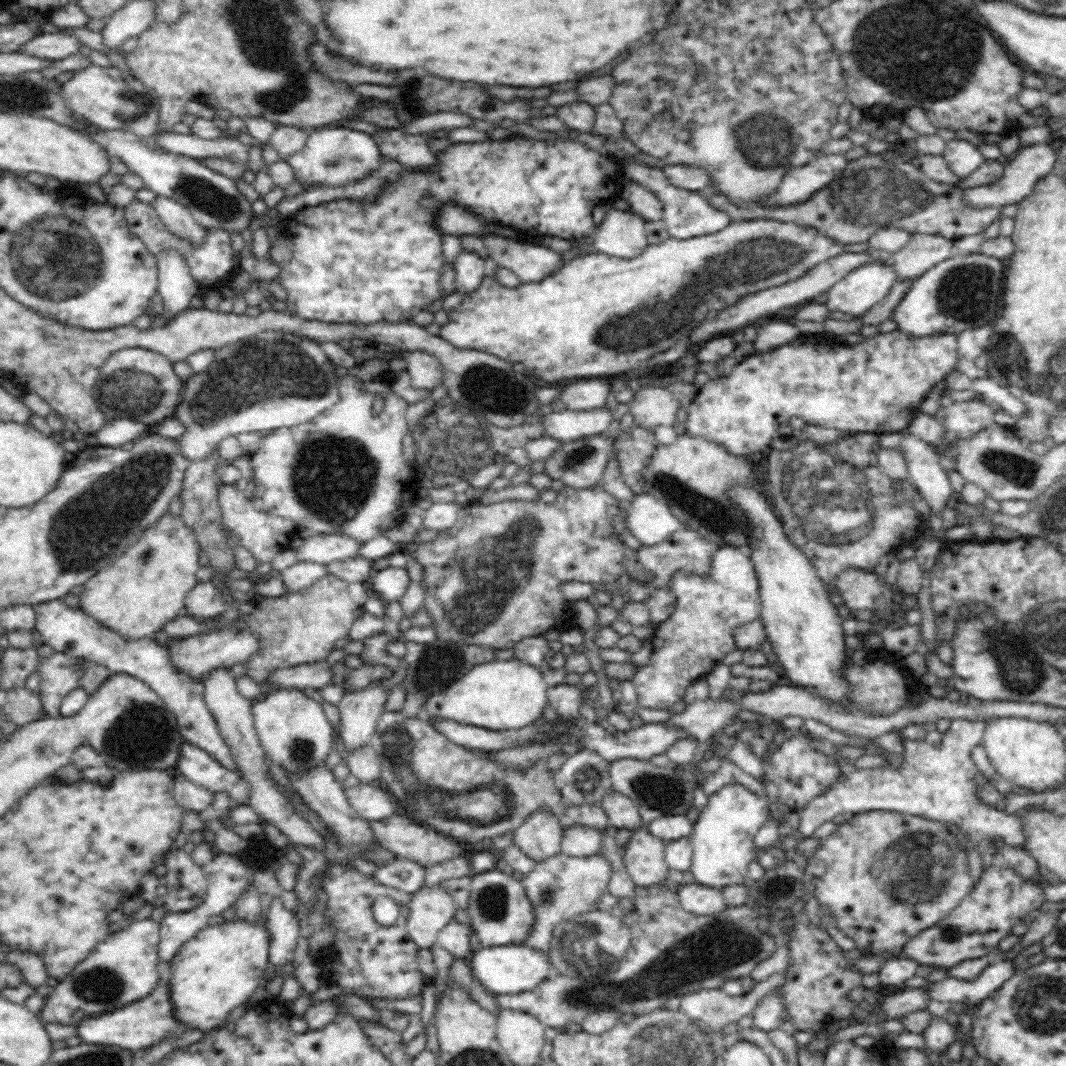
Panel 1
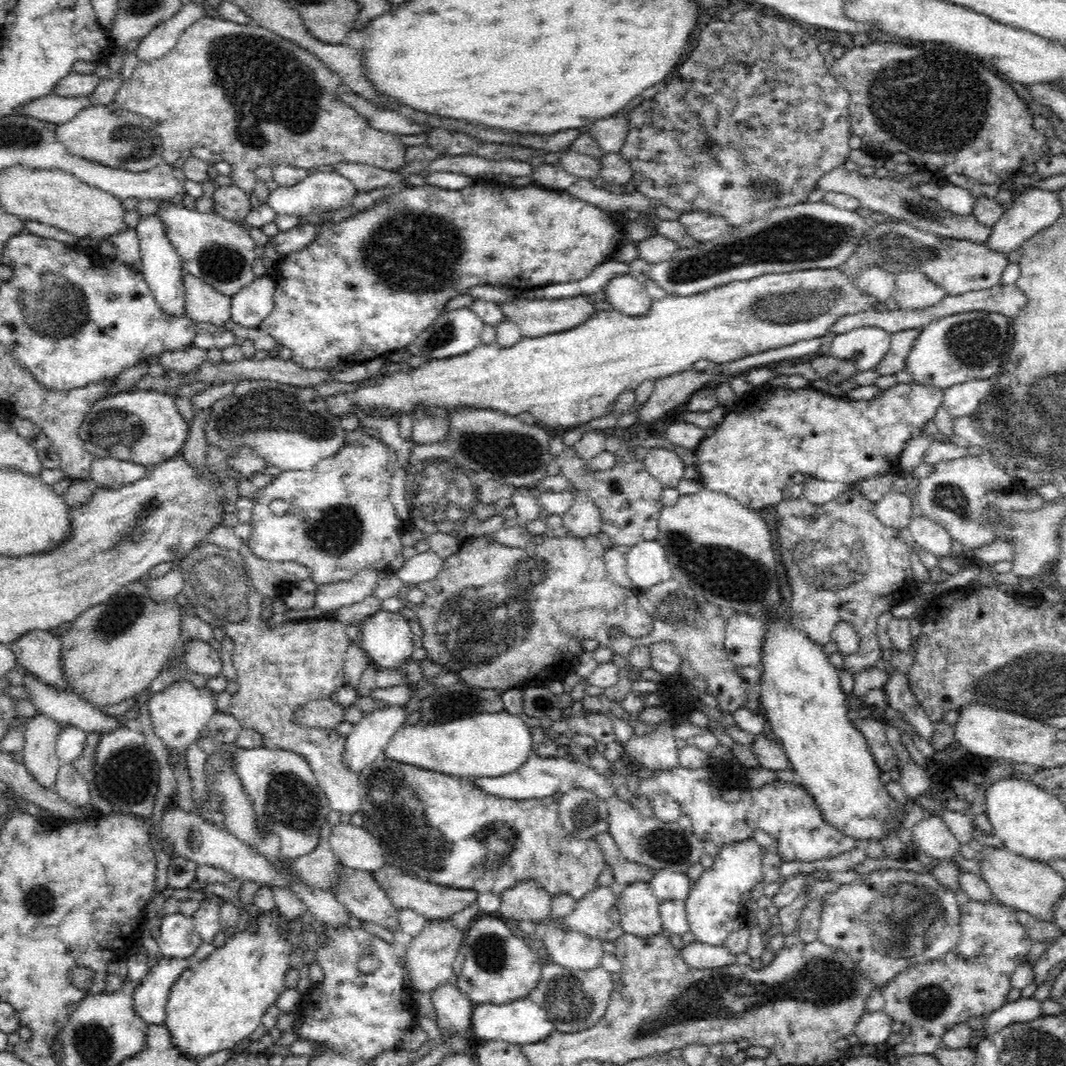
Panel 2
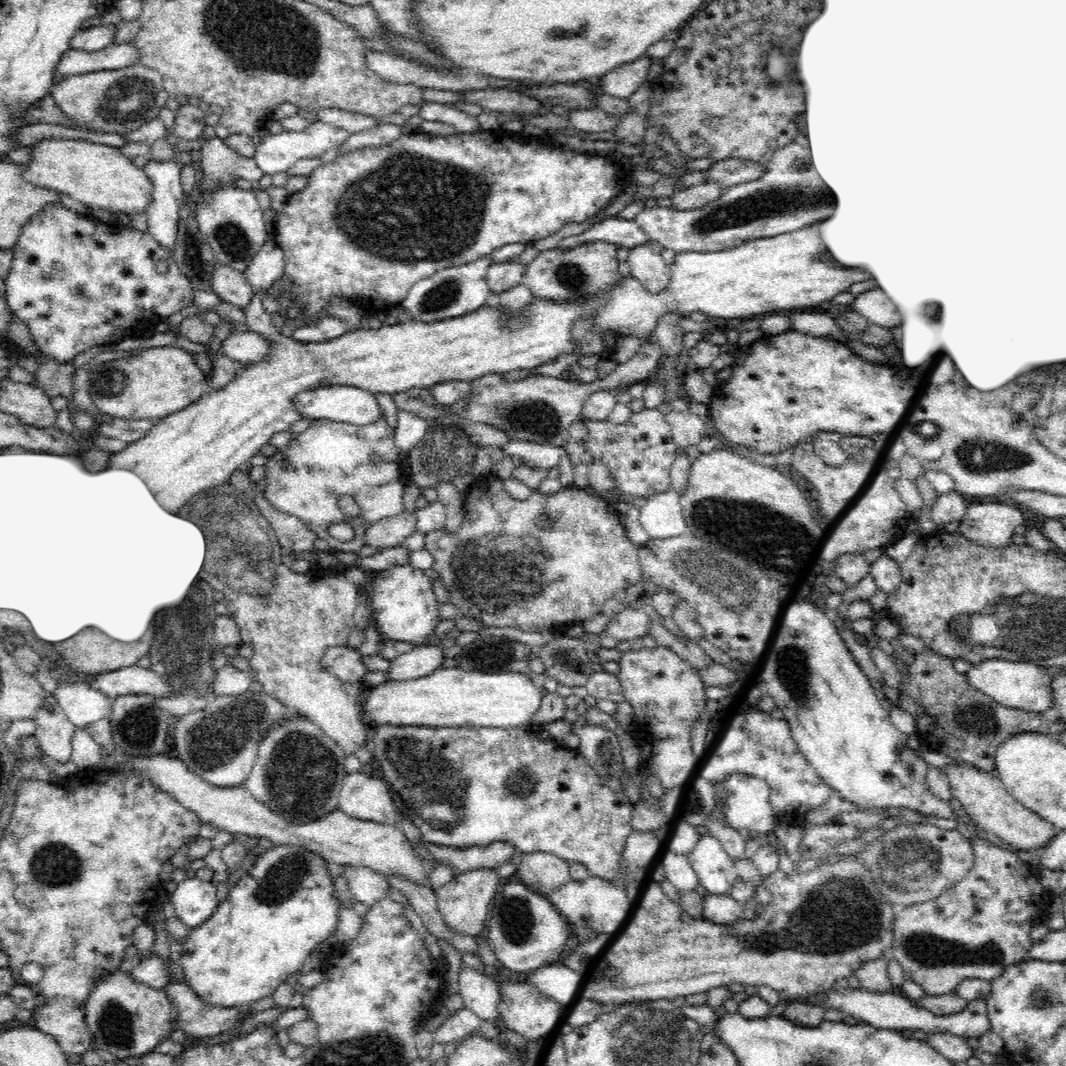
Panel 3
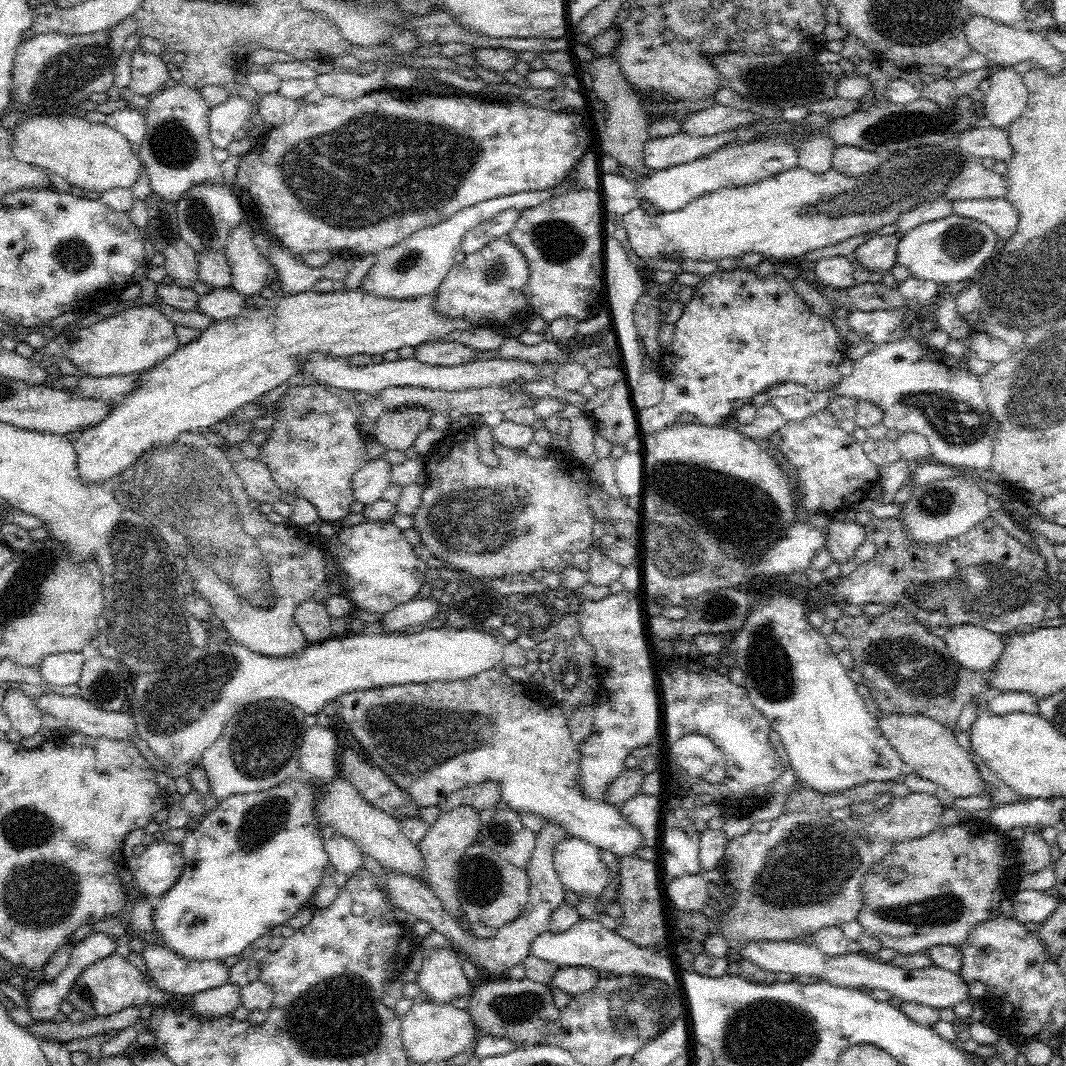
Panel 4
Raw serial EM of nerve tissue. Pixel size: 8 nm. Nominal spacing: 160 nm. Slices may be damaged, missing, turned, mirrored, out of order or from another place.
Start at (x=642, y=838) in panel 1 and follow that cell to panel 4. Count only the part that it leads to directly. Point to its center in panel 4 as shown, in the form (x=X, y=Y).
(x=644, y=812)

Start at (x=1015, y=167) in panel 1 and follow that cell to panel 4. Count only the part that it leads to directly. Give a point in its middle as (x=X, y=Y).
(x=1007, y=99)

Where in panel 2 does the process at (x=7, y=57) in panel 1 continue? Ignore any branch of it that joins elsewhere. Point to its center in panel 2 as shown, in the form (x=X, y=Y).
(x=53, y=109)

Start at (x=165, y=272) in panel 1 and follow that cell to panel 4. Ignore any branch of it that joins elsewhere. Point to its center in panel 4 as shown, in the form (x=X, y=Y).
(x=130, y=123)

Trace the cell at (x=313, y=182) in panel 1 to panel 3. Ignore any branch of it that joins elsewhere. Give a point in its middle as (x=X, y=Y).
(x=277, y=154)

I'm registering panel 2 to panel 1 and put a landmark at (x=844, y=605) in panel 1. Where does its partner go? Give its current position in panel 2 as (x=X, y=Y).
(x=837, y=657)

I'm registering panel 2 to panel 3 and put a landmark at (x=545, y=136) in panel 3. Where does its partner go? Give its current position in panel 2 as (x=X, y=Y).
(x=541, y=182)

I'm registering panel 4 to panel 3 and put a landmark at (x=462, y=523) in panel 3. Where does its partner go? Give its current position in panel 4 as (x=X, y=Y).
(x=432, y=481)

